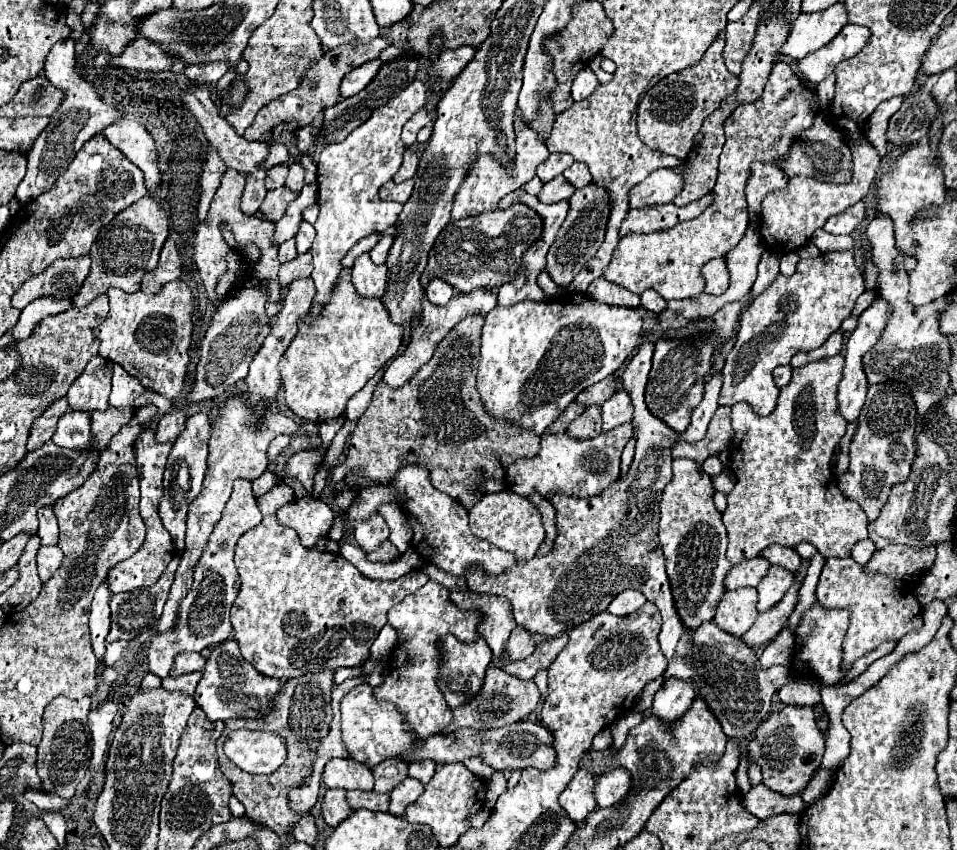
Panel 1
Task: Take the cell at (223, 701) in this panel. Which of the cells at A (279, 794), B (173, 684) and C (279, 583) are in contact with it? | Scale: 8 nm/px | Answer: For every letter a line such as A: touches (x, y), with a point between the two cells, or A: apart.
A: touches (263, 716)
B: touches (197, 684)
C: touches (253, 664)

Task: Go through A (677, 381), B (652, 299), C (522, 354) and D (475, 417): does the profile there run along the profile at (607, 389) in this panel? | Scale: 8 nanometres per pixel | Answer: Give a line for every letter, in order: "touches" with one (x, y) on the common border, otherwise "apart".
A: apart
B: apart
C: touches (592, 384)
D: apart

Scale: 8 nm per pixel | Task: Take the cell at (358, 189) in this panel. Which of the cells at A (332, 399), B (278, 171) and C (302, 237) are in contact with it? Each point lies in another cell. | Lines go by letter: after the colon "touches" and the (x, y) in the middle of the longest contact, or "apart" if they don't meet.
A: touches (329, 300)
B: apart
C: touches (314, 237)

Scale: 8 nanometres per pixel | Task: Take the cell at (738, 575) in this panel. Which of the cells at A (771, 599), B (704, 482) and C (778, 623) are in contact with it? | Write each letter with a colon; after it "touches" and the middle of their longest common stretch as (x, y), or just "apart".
A: touches (764, 577)
B: touches (725, 578)
C: apart

